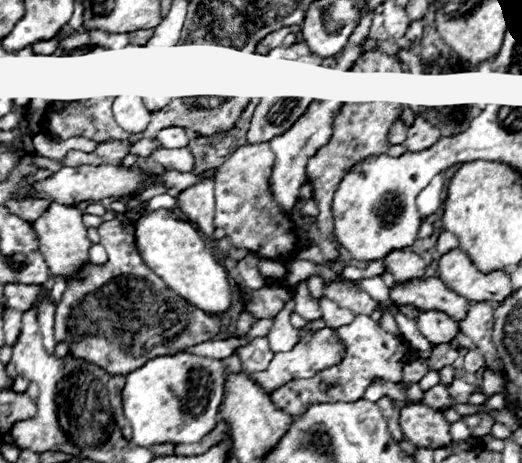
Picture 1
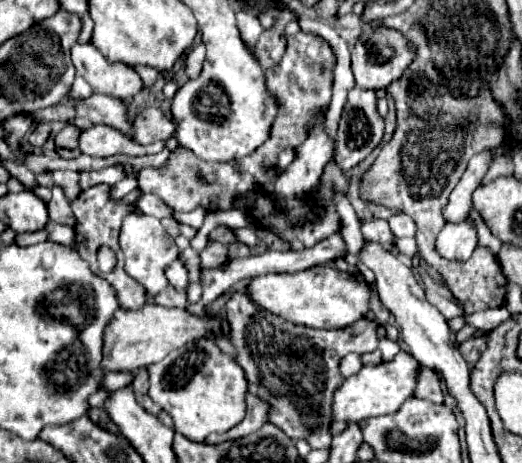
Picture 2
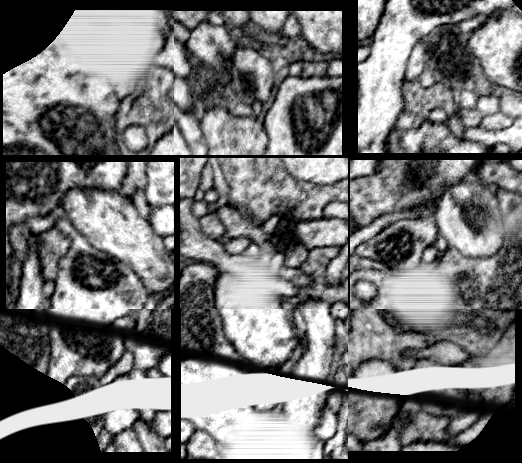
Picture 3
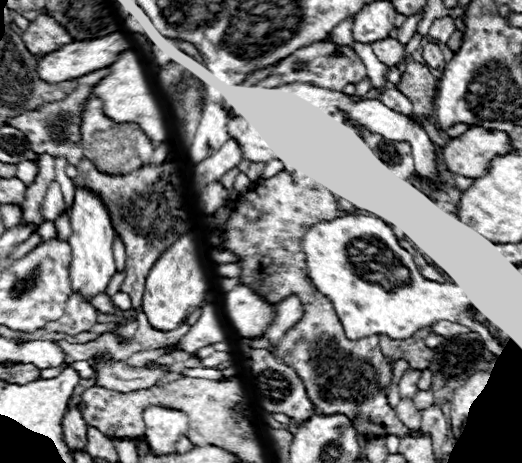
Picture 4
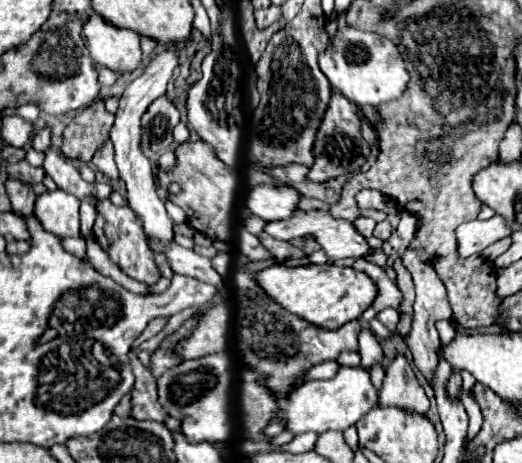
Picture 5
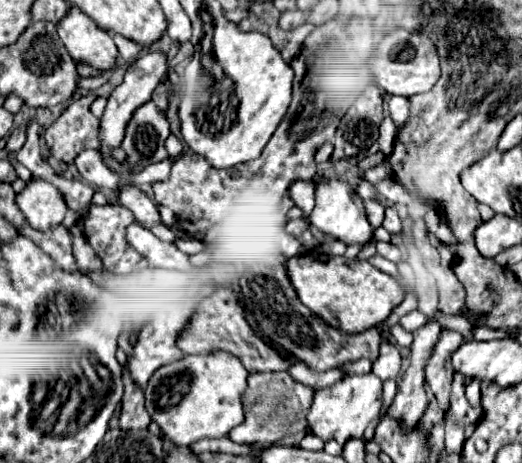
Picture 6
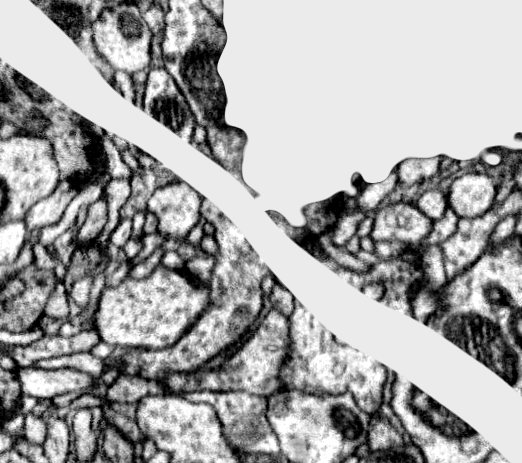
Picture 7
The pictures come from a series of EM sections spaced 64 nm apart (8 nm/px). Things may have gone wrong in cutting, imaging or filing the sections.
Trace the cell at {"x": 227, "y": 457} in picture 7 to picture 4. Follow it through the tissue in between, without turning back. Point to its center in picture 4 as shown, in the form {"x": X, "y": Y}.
{"x": 91, "y": 268}

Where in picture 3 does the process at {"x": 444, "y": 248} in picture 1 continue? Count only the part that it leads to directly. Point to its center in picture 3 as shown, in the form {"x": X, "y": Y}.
{"x": 292, "y": 30}

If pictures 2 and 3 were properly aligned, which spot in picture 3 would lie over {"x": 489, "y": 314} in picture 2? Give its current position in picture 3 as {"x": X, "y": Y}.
{"x": 349, "y": 439}

